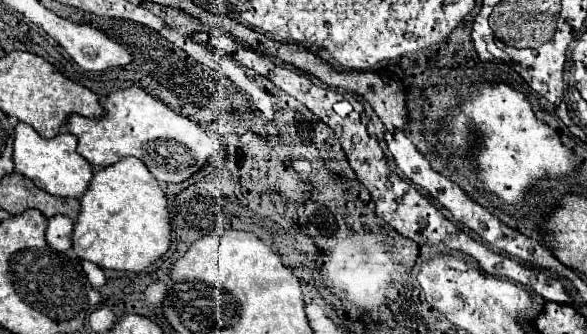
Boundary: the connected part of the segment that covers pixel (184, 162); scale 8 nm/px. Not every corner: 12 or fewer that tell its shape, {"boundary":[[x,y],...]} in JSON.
{"boundary":[[137,86],[67,130],[93,166],[141,158],[183,182],[217,150],[189,118]]}

